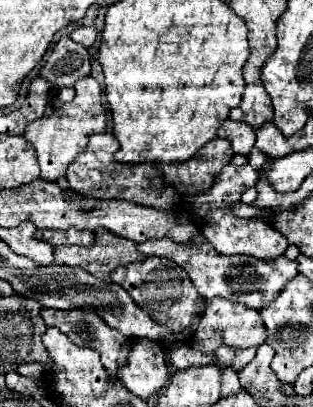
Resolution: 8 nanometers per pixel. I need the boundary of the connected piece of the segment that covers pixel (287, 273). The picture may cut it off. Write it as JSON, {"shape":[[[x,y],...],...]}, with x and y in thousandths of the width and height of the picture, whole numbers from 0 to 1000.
{"shape":[[[642,572],[623,577],[597,597],[565,597],[540,582],[476,587],[463,597],[444,597],[438,612],[457,627],[534,631],[534,636],[559,641],[572,656],[585,656],[597,666],[604,686],[617,690],[623,710],[636,715],[636,725],[655,740],[706,730],[706,735],[725,735],[744,744],[776,744],[776,749],[808,754],[808,759],[840,759],[859,744],[872,744],[891,730],[898,710],[949,676],[942,641],[930,641],[904,627],[885,636],[866,636],[866,641],[815,636],[796,627],[706,627],[681,612],[681,602]]]}

